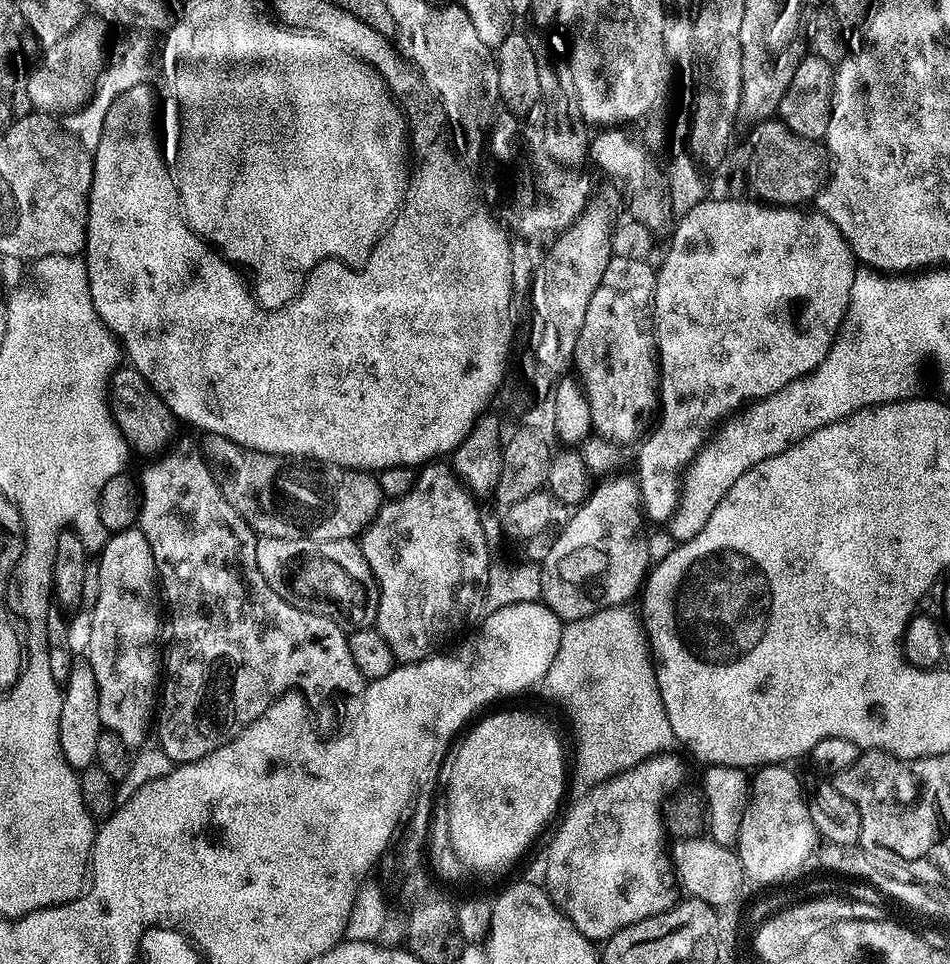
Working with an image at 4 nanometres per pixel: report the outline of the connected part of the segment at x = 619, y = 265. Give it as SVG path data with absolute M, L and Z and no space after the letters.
M617 256L609 259L606 274L602 274L602 282L598 282L598 290L594 290L590 306L586 306L586 318L582 321L578 342L572 351L572 364L577 372L575 375L588 400L592 431L600 440L615 446L635 445L649 431L660 402L660 370L656 336L652 333L652 299L656 289L657 269L650 265L648 260Z

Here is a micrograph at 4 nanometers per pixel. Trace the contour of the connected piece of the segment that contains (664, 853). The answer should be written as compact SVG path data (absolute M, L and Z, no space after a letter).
M672 755L651 756L604 783L589 787L585 791L588 793L574 801L568 813L563 813L564 821L555 825L556 833L552 836L548 861L544 864L543 883L552 903L590 941L607 942L620 928L657 916L677 903L678 881L666 844L664 848L666 829L662 809L669 797L685 784L684 764Z

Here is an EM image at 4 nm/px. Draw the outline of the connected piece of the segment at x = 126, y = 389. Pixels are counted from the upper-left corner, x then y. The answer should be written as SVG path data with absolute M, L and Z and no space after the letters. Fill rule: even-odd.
M122 366L112 376L110 388L110 407L112 417L122 434L122 438L128 443L129 449L140 456L156 458L169 447L172 440L172 424L174 417L171 410L162 402L146 378L138 374L138 370L131 366ZM165 447L165 448L164 448ZM164 448L164 449L163 449Z

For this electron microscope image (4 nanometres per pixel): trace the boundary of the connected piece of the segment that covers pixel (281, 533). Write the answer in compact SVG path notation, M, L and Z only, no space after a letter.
M213 432L203 433L199 438L198 451L208 464L214 482L218 482L226 502L230 502L252 531L260 536L291 540L350 540L359 537L380 512L382 495L373 473L321 464L315 460L249 452L230 442L230 438L222 438Z

